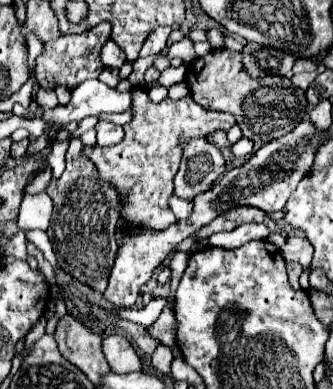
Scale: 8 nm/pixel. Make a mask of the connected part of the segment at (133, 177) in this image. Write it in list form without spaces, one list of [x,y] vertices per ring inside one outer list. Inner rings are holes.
[[[132,88],[130,94],[132,120],[124,124],[124,140],[110,148],[86,146],[82,152],[84,158],[94,162],[100,178],[108,180],[108,184],[124,196],[124,204],[120,204],[120,228],[150,228],[156,232],[176,222],[176,216],[170,210],[170,196],[174,194],[174,176],[182,158],[180,140],[206,136],[216,128],[230,130],[236,120],[232,114],[202,108],[192,100],[192,96],[182,100],[164,98],[156,104],[144,88]]]

